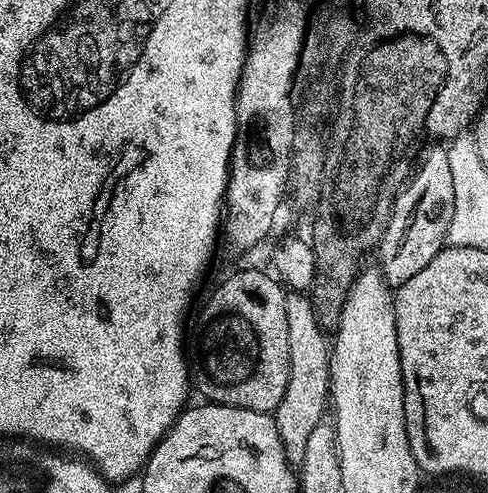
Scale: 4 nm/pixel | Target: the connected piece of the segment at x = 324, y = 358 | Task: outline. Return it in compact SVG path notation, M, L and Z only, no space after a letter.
M287 293L284 312L288 315L288 388L284 396L280 396L280 404L272 411L272 417L280 432L287 461L299 464L304 460L308 436L328 412L332 346L327 331L316 320L313 302L305 293Z

